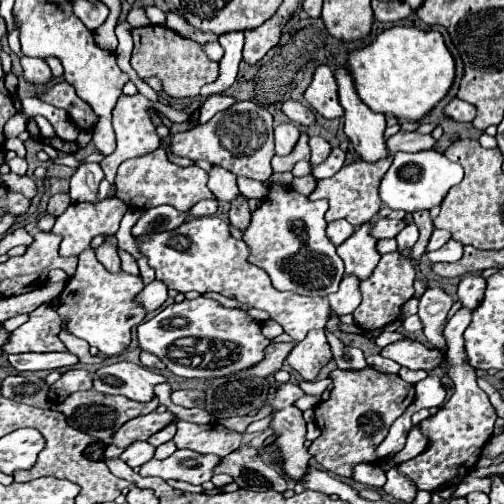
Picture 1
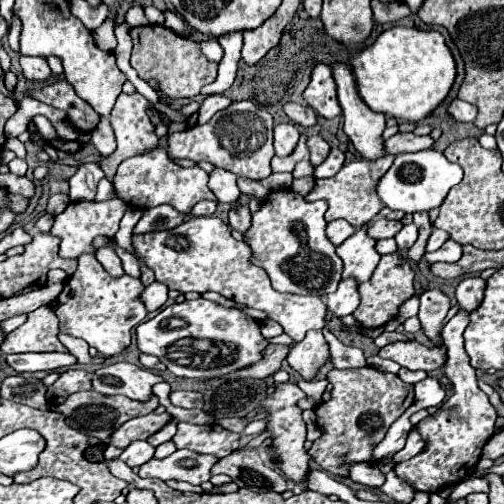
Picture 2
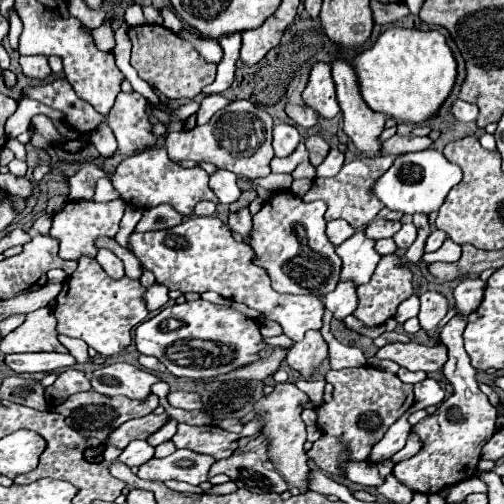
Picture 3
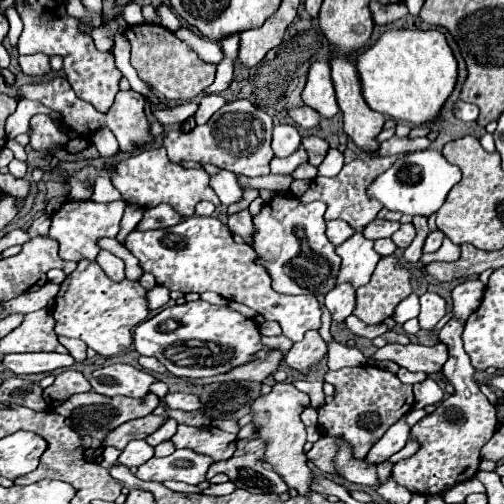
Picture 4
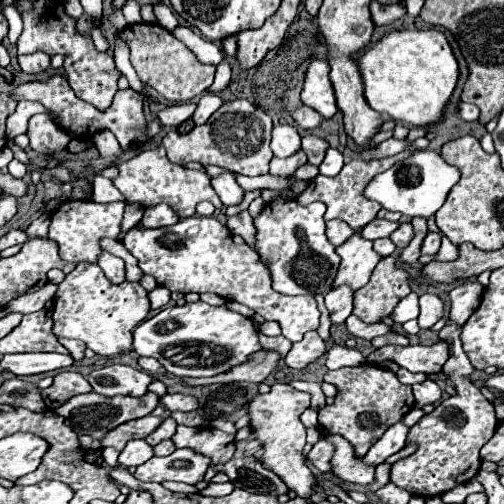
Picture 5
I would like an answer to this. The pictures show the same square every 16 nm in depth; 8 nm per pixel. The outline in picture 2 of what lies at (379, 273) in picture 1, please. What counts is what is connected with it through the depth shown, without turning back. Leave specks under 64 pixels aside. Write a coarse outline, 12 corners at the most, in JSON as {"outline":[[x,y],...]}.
{"outline":[[382,256],[354,318],[384,326],[414,294],[408,260]]}

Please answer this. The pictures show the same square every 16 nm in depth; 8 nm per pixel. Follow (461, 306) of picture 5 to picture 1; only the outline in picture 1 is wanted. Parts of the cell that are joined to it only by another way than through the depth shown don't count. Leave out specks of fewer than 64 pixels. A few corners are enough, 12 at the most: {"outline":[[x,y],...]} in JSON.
{"outline":[[478,274],[460,280],[456,298],[464,308],[478,308],[486,280]]}

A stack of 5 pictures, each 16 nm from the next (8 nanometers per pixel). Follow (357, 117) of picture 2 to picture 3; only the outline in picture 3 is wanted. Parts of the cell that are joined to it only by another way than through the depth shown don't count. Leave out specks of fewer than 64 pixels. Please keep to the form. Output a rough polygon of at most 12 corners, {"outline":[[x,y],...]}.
{"outline":[[332,62],[344,132],[368,158],[380,156],[384,114],[364,104],[352,62]]}

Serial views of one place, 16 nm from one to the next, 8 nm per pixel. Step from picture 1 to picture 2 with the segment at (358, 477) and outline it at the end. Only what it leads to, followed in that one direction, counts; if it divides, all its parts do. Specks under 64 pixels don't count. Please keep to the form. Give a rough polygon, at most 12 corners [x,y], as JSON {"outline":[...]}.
{"outline":[[374,462],[348,464],[348,478],[380,488],[384,476]]}

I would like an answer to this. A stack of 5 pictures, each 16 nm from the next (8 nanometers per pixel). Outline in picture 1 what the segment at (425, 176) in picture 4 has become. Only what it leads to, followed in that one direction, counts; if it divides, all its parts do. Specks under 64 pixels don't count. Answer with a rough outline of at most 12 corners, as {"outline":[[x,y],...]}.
{"outline":[[438,150],[398,152],[380,200],[408,214],[440,206],[464,170]]}

